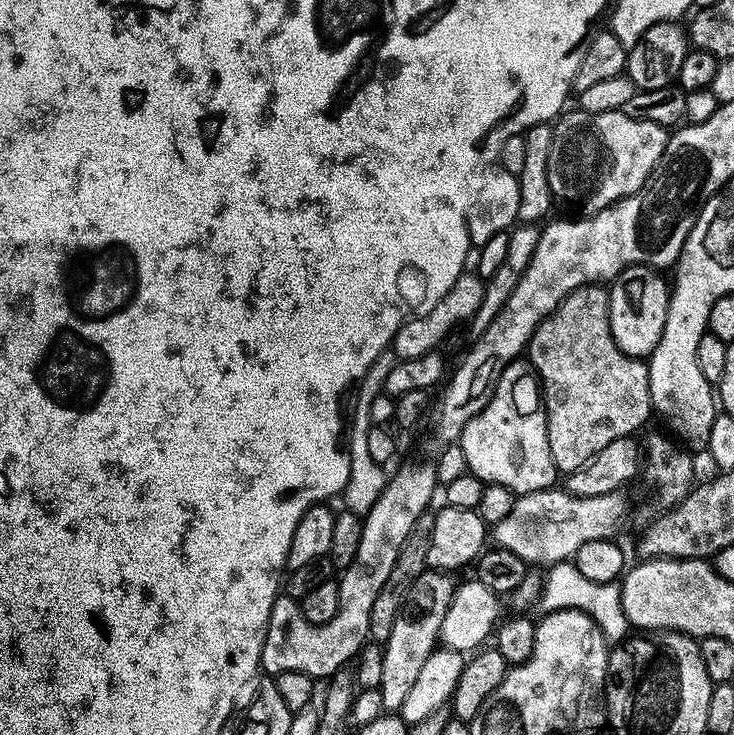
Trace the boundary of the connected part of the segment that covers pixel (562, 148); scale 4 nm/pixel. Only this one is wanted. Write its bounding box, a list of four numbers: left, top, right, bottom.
[548,110,669,218]

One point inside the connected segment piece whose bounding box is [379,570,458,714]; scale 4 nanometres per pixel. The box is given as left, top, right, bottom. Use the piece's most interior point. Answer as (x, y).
(416, 633)

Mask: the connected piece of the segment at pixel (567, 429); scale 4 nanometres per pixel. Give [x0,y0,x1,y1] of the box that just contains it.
[526,283,654,474]

